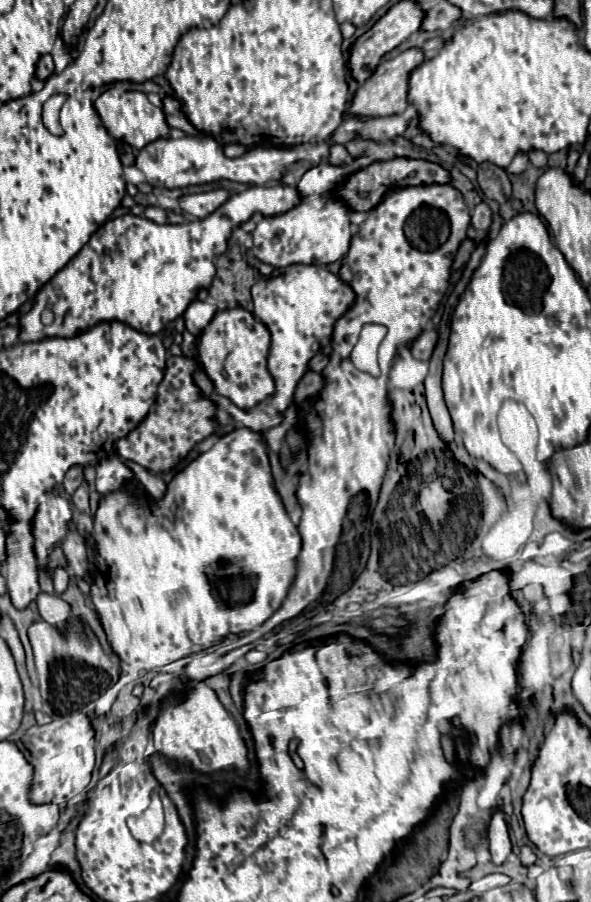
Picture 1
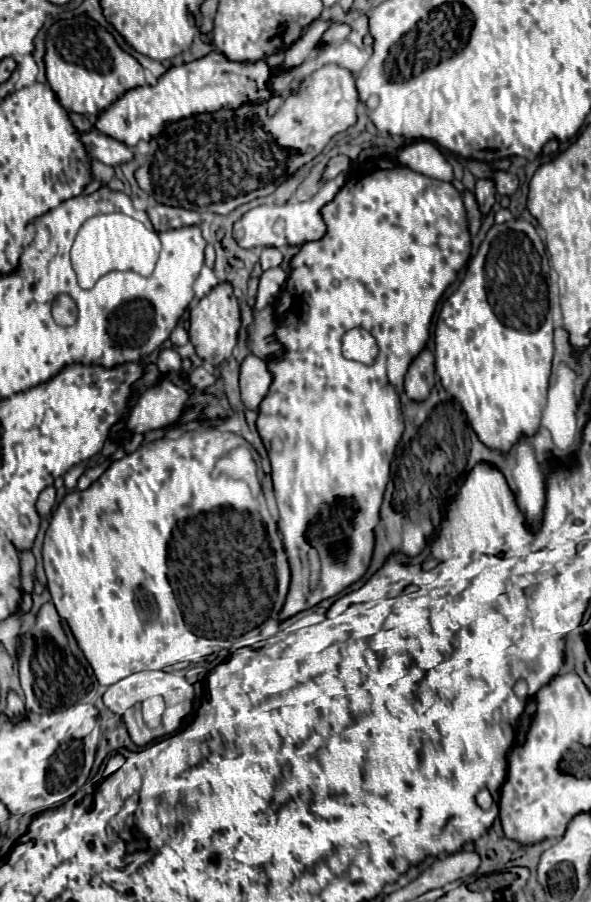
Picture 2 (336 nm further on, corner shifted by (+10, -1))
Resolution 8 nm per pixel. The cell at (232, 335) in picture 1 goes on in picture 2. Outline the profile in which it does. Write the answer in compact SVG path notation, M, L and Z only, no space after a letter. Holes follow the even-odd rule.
M220 282L218 286L214 286L196 304L196 308L190 308L190 330L188 330L190 342L194 344L196 354L212 366L220 366L232 354L232 348L236 346L238 338L238 328L240 328L240 308L228 282Z

